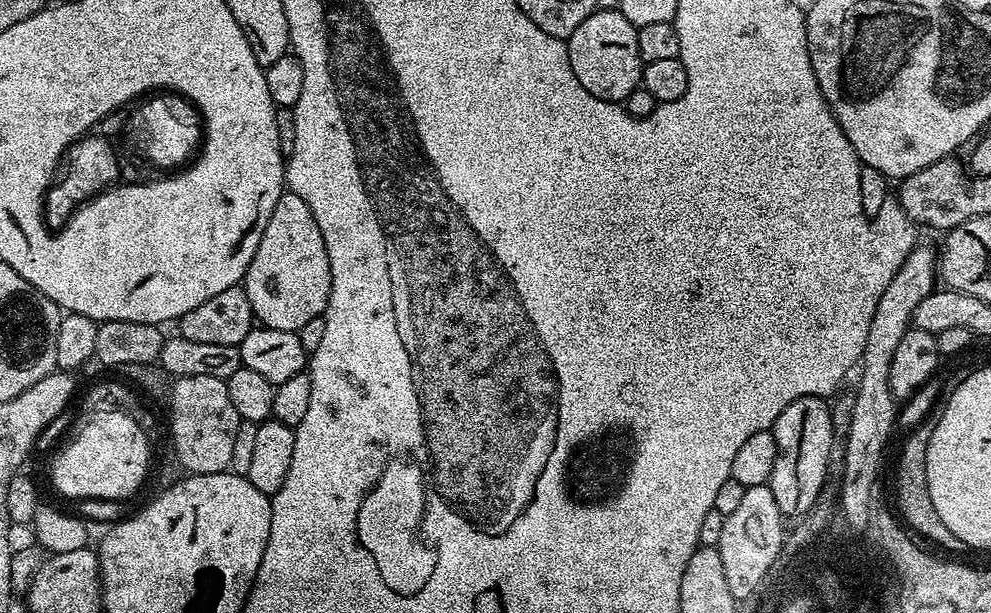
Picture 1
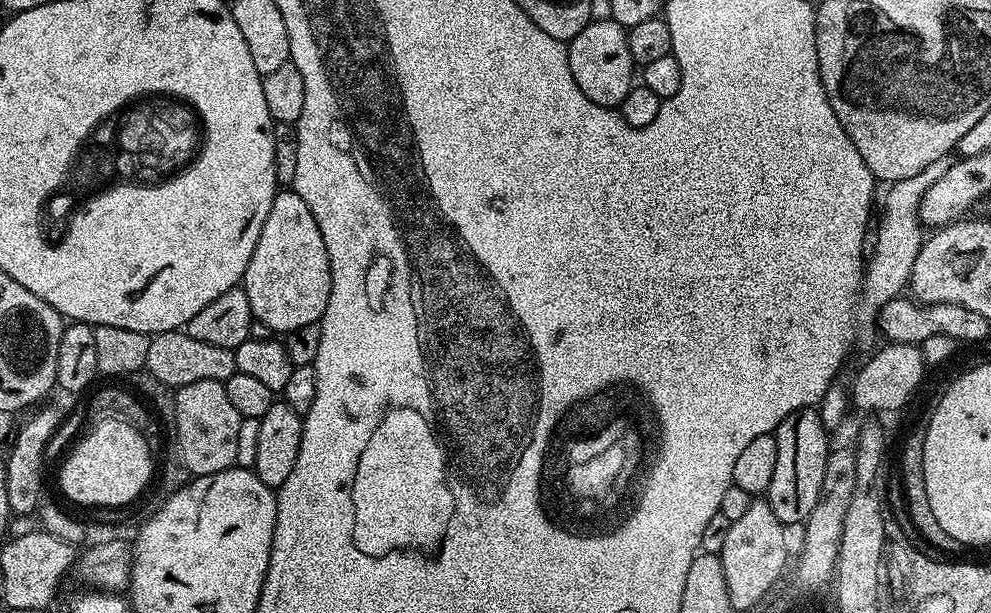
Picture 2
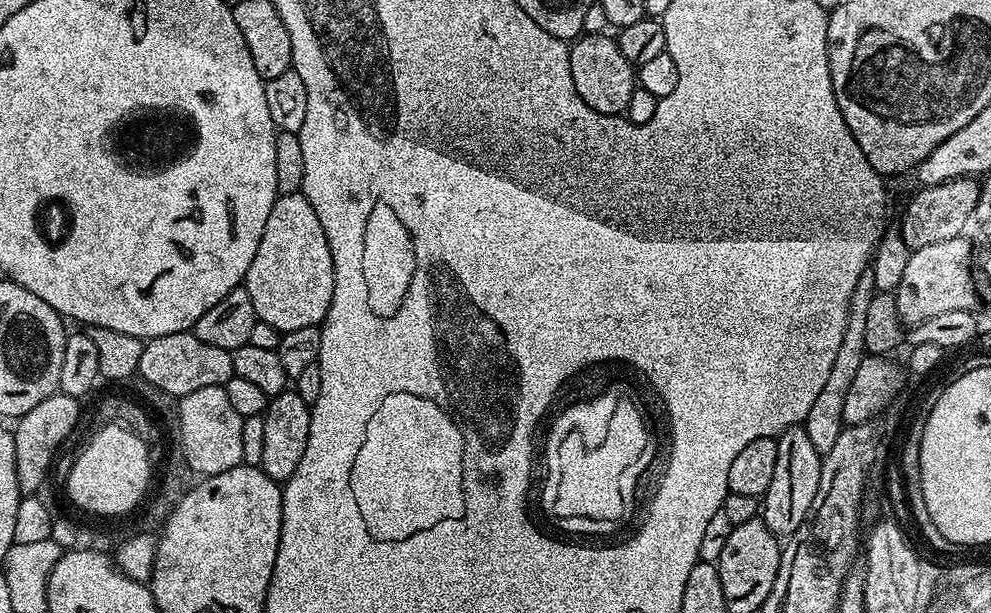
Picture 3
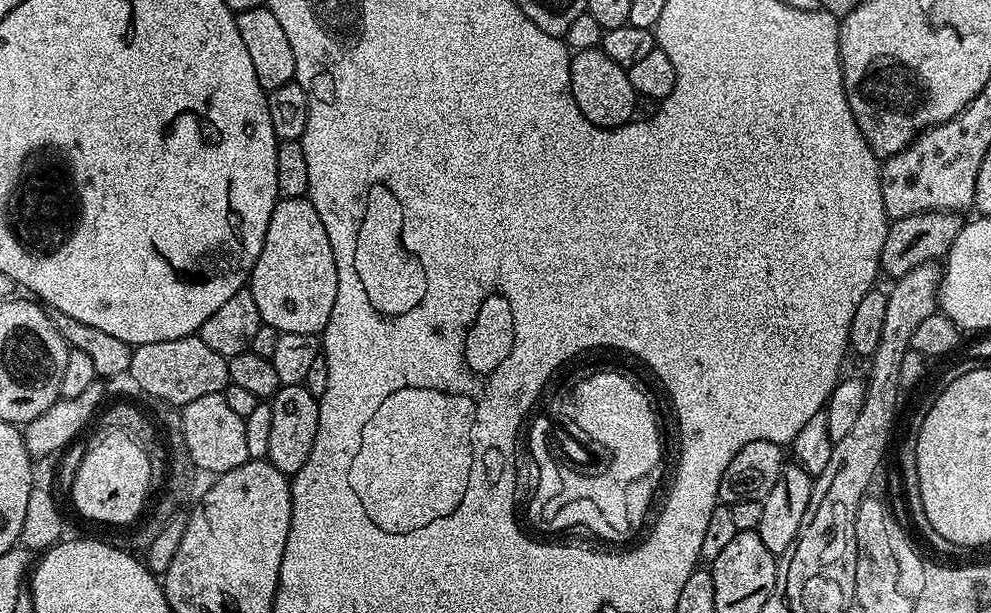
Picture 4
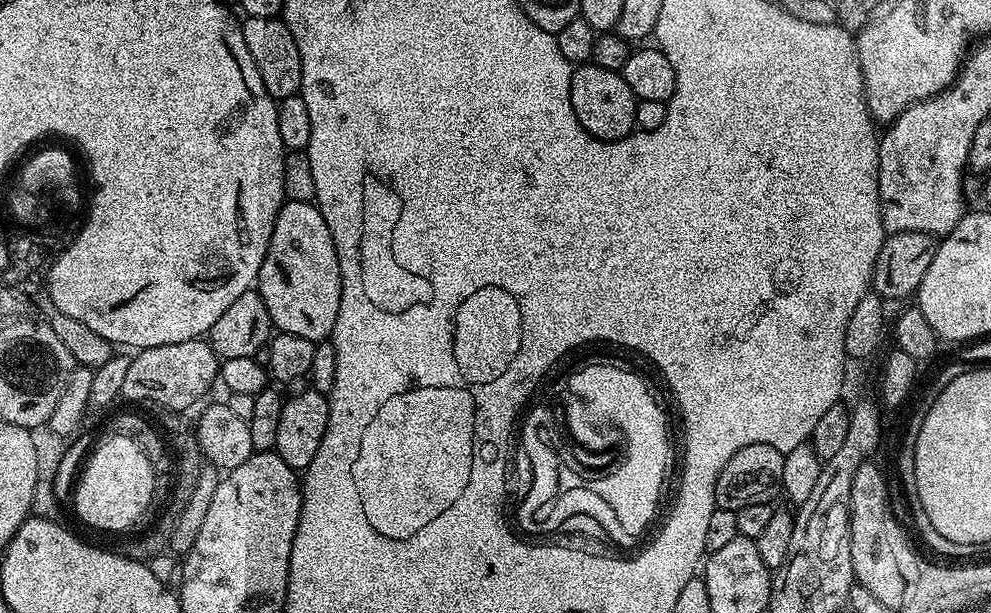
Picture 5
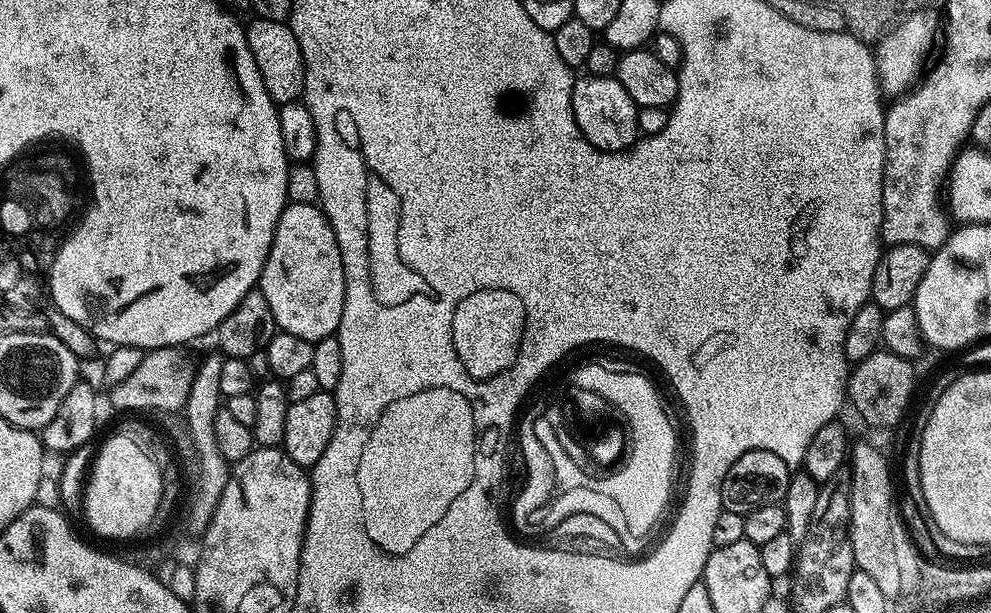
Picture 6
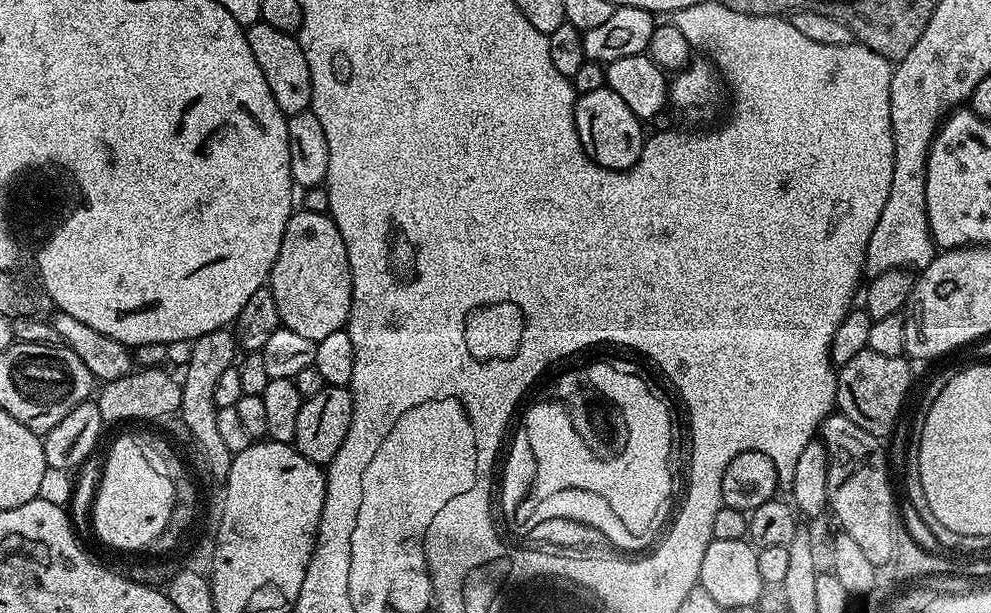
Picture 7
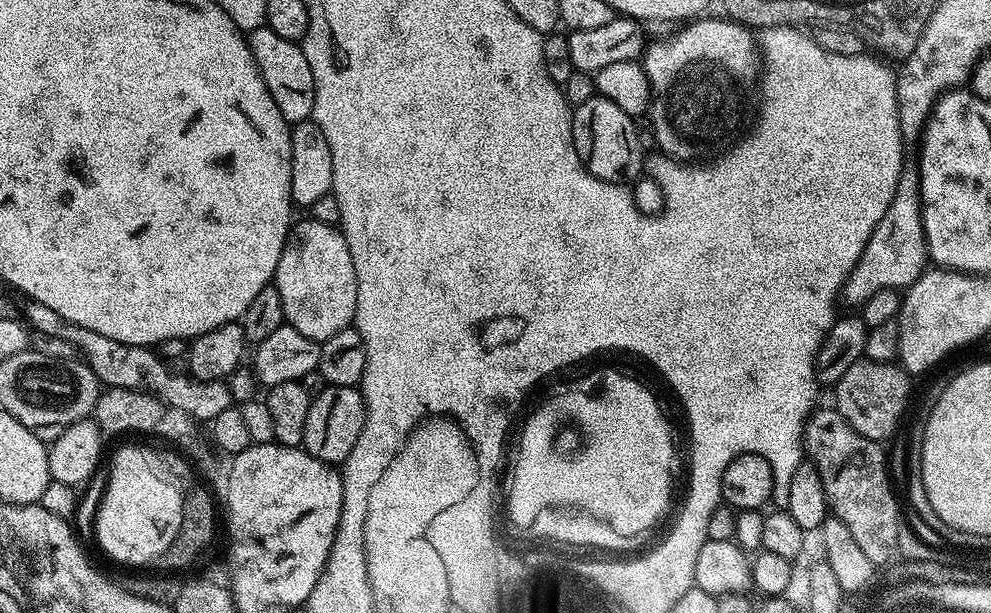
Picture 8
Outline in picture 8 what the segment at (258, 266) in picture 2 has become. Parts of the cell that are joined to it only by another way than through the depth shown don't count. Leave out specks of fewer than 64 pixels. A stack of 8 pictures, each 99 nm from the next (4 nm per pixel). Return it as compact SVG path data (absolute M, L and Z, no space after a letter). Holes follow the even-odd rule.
M311 218L297 219L289 231L287 242L284 243L282 258L278 258L274 286L282 294L287 327L298 330L298 334L306 334L306 338L317 342L329 340L356 319L358 282L354 258L350 258L350 246L339 227Z

